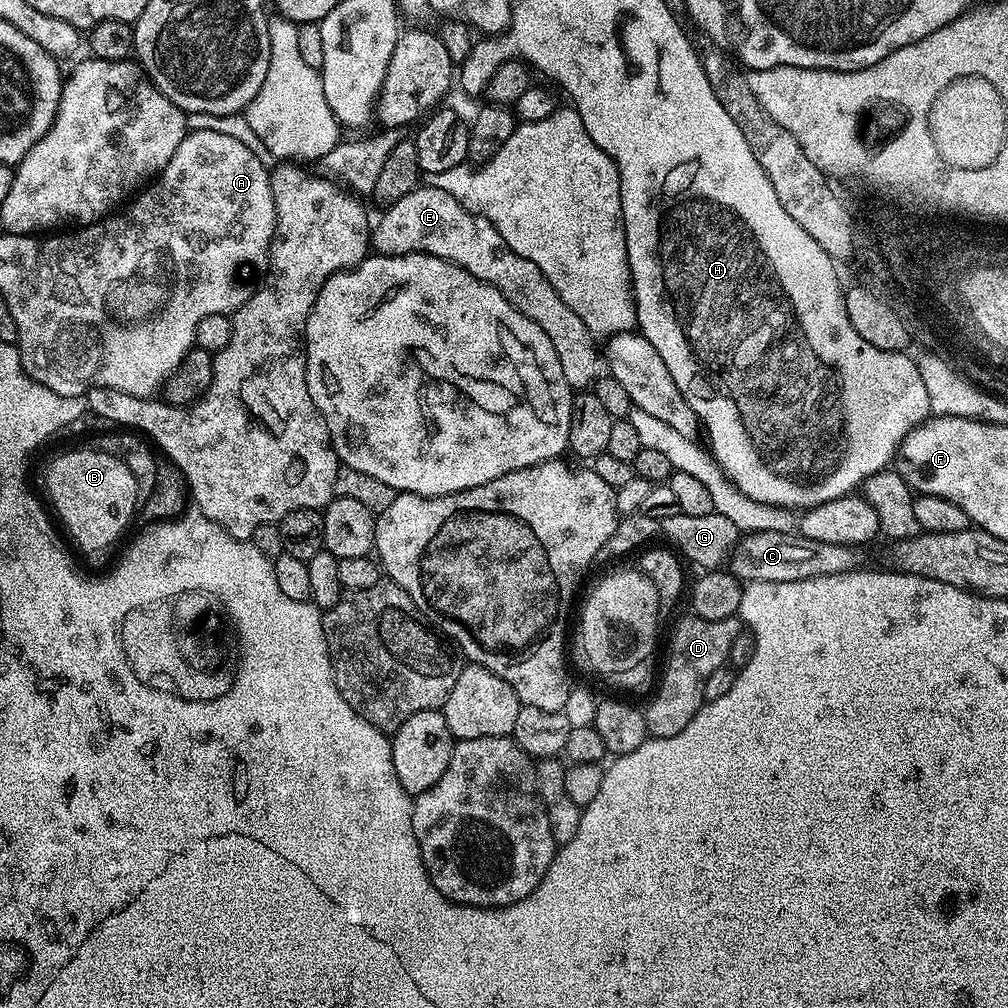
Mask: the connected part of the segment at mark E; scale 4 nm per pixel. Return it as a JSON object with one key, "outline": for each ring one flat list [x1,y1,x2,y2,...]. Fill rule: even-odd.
{"outline":[[431,186,415,188,406,198,398,198,398,202,387,205,381,212,384,213,380,221,377,224,375,221,370,232,371,247,379,255,425,252,462,266,462,270,474,274,474,278,494,286,518,311,526,314,526,318,538,322,538,326,546,330,546,338,554,342,558,362,562,362,562,374,566,374,566,382,572,389,588,390,595,385,602,372,602,356,596,353,597,341,586,322,558,298,558,290,550,286,546,274,542,274,530,258,522,258,522,254,514,254,514,250,506,246,506,238,494,230,489,220,466,210,462,202,450,198,446,190]]}

